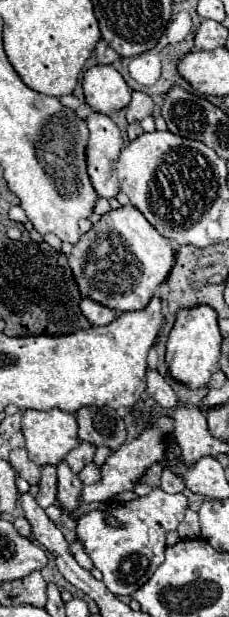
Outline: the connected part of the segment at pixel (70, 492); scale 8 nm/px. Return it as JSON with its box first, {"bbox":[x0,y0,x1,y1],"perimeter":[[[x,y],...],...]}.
{"bbox":[56,461,82,511],"perimeter":[[[66,461],[58,463],[56,469],[58,469],[58,501],[66,507],[66,511],[72,511],[78,507],[78,495],[82,491],[82,481],[68,467]]]}

